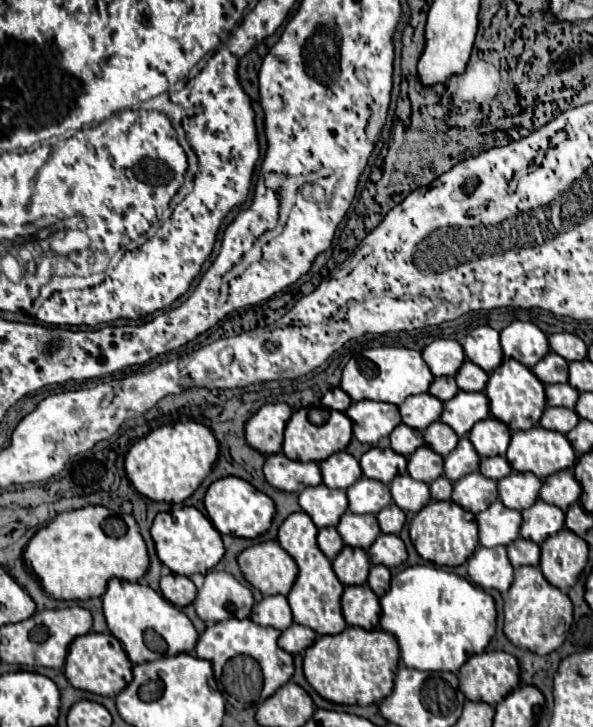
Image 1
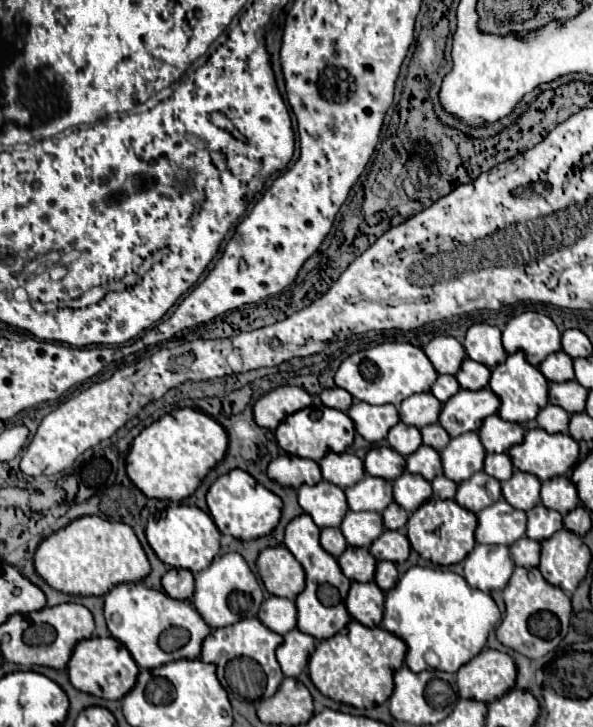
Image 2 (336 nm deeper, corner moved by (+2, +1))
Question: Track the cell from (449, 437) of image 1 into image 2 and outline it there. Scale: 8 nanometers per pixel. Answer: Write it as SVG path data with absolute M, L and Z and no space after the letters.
M431 424L431 426L421 428L421 436L423 436L423 444L435 448L437 452L441 452L449 444L449 440L451 440L441 424Z

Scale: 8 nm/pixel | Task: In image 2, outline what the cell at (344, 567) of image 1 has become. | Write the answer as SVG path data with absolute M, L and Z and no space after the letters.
M347 546L347 550L339 556L339 566L343 574L353 582L371 582L375 574L375 558L367 548Z

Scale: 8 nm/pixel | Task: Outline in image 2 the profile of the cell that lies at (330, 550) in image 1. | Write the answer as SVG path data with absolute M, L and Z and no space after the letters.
M321 528L321 546L329 554L339 558L343 554L343 550L347 548L347 542L345 542L345 536L341 534L339 528Z

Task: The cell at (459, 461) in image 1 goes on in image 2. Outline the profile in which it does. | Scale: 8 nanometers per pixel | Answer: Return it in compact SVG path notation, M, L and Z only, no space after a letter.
M465 432L453 438L441 452L445 476L453 482L463 482L483 468L485 450L477 432Z

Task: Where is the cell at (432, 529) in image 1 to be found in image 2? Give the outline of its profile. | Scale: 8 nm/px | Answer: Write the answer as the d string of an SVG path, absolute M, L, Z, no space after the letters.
M429 500L419 506L407 522L407 538L413 550L419 552L421 558L431 560L433 564L451 566L461 562L475 546L473 530L475 530L475 514L465 510L455 500Z

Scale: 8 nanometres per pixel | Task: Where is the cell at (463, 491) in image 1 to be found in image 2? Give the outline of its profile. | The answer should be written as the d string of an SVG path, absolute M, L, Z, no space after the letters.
M477 472L469 480L461 482L457 486L457 496L455 502L471 512L479 512L481 508L491 506L501 498L501 484L497 478Z

